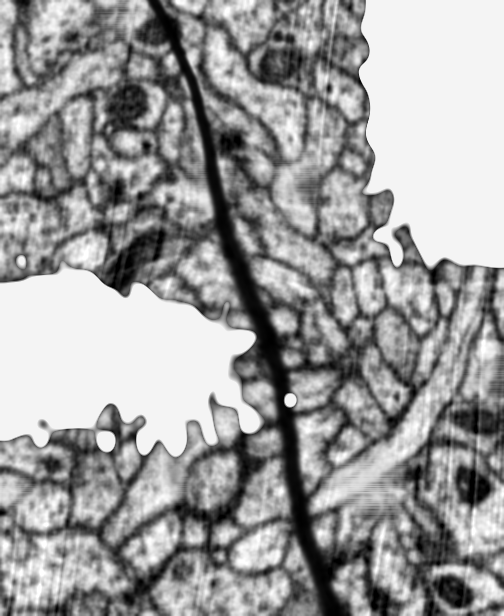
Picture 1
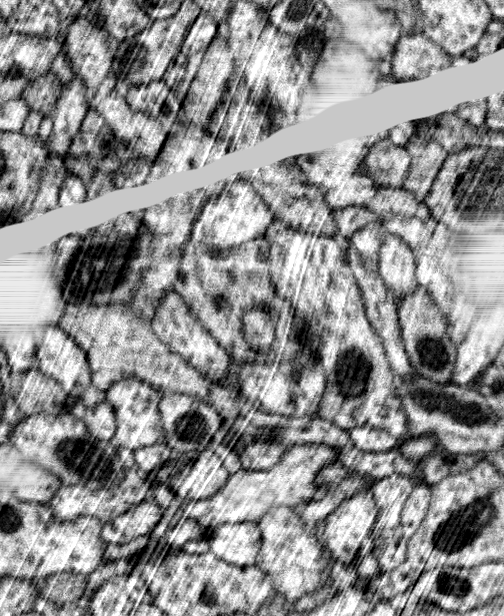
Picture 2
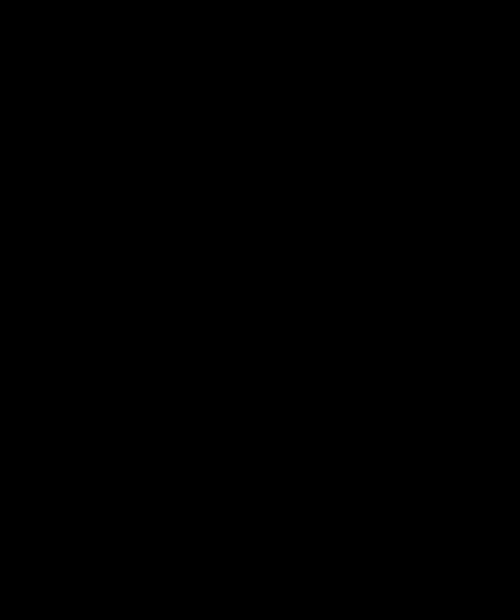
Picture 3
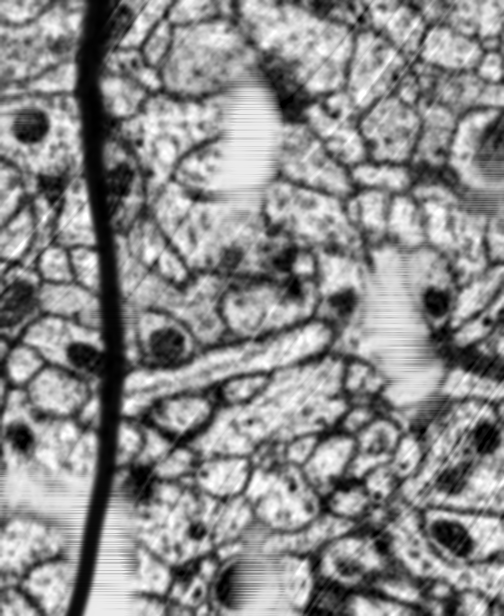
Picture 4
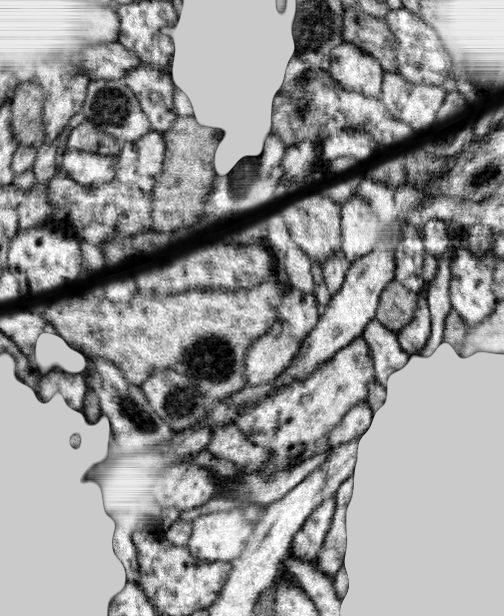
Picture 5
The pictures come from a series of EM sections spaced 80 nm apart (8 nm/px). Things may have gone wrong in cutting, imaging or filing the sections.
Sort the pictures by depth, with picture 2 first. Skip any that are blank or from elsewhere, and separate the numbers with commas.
2, 4, 1, 5

